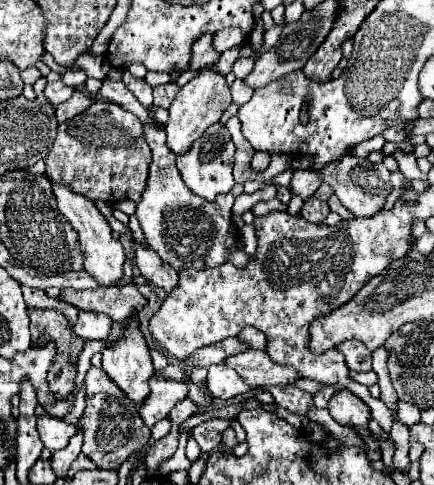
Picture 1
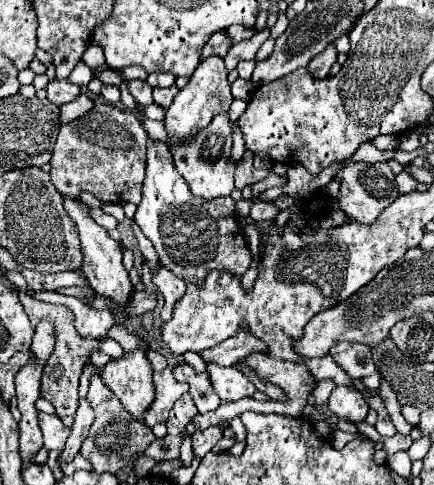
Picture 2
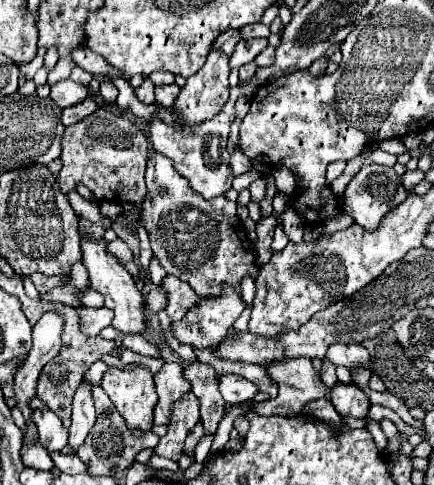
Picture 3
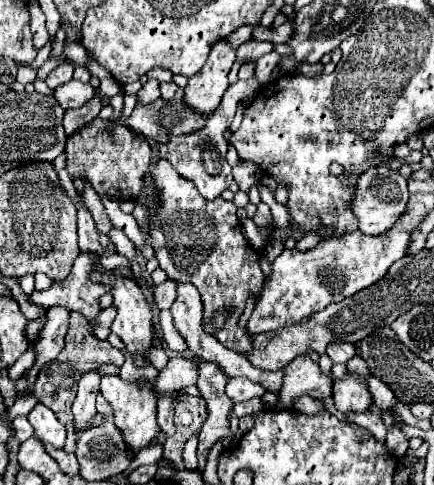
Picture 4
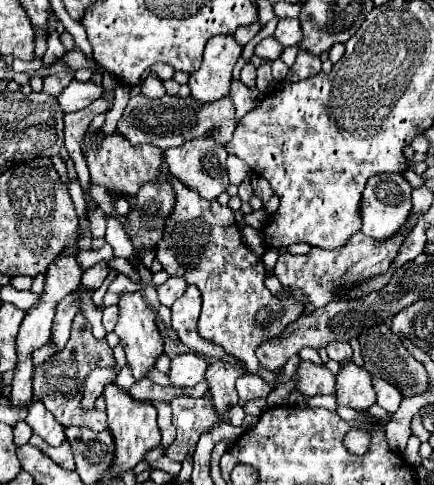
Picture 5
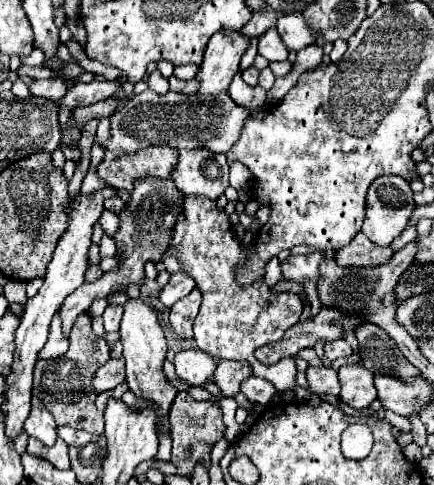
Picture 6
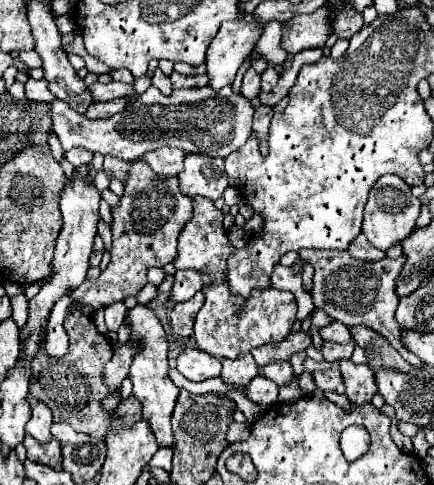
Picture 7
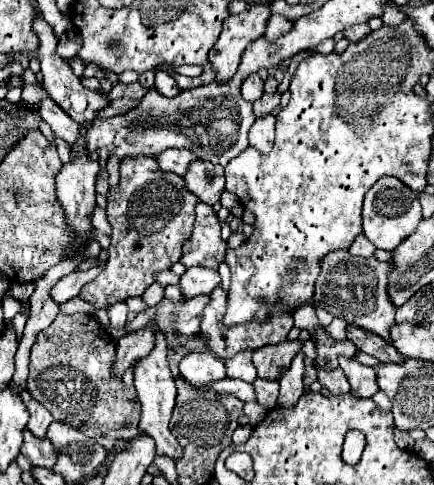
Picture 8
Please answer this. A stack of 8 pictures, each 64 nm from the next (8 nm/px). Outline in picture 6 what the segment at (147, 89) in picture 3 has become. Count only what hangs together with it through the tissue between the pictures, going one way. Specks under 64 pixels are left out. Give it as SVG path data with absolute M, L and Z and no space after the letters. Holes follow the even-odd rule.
M154 70L154 72L150 74L150 78L148 78L148 88L152 88L156 94L164 94L164 92L170 90L170 88L168 88L168 80L166 80L158 70Z

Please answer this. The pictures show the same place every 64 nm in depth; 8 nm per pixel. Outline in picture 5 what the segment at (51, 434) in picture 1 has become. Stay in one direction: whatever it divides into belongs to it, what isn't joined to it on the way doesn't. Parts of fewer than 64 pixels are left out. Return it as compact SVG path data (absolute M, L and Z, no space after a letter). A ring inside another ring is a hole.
M34 400L28 406L28 416L24 418L24 422L50 446L58 446L64 442L64 426L56 422L56 418L46 410L46 406L40 400Z

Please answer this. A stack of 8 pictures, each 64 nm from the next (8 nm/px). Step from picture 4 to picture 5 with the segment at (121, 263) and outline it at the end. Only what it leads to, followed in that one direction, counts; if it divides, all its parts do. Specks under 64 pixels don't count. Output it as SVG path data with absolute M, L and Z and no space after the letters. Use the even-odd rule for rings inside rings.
M106 261L99 262L87 269L82 275L82 284L87 288L97 290L104 282L109 273Z

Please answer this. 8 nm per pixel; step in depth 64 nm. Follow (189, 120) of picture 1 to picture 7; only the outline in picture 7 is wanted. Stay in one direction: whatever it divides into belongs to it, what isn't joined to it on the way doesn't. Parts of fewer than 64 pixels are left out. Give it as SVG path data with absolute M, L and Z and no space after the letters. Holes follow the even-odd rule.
M244 14L240 20L228 20L220 26L216 38L206 52L210 86L214 90L232 84L238 68L254 50L260 32L262 26L254 18L254 14Z

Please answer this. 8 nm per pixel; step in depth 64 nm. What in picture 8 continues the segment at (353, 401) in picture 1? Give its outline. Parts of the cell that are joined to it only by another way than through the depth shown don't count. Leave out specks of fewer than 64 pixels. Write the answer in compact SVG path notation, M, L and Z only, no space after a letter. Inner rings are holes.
M340 358L340 368L348 376L348 382L352 386L352 394L358 398L370 398L378 392L376 384L376 370L370 366L360 364L356 358Z

